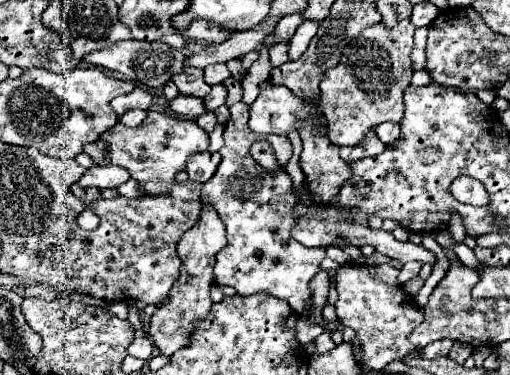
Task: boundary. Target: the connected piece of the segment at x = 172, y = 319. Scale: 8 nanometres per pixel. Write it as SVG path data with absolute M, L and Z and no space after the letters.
M204 208L200 220L182 236L178 242L178 256L182 261L178 280L170 291L170 302L158 306L150 320L150 338L160 348L162 354L172 356L176 350L188 344L188 336L192 332L192 322L206 318L213 302L210 300L210 286L214 282L214 258L226 246L226 230L216 210Z

